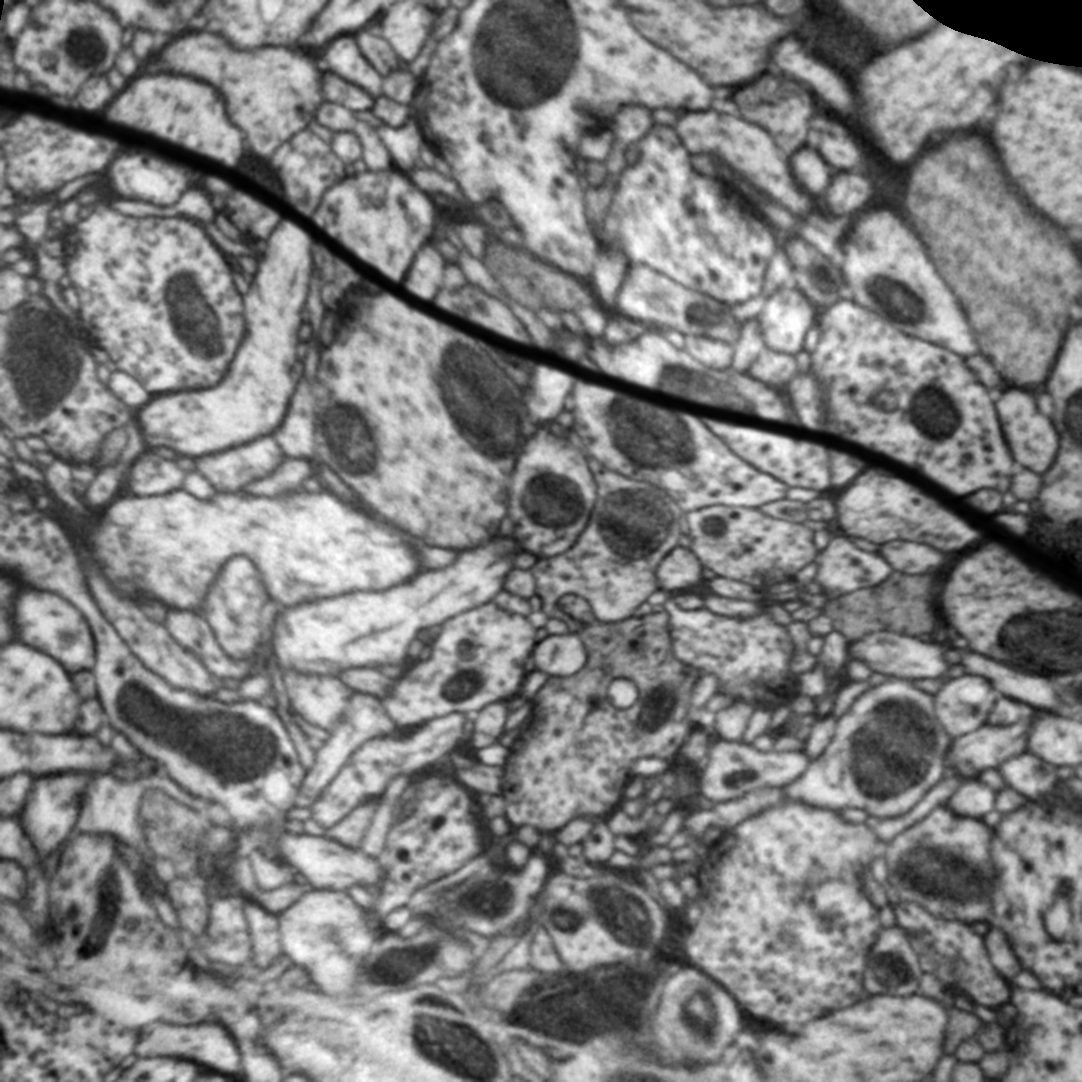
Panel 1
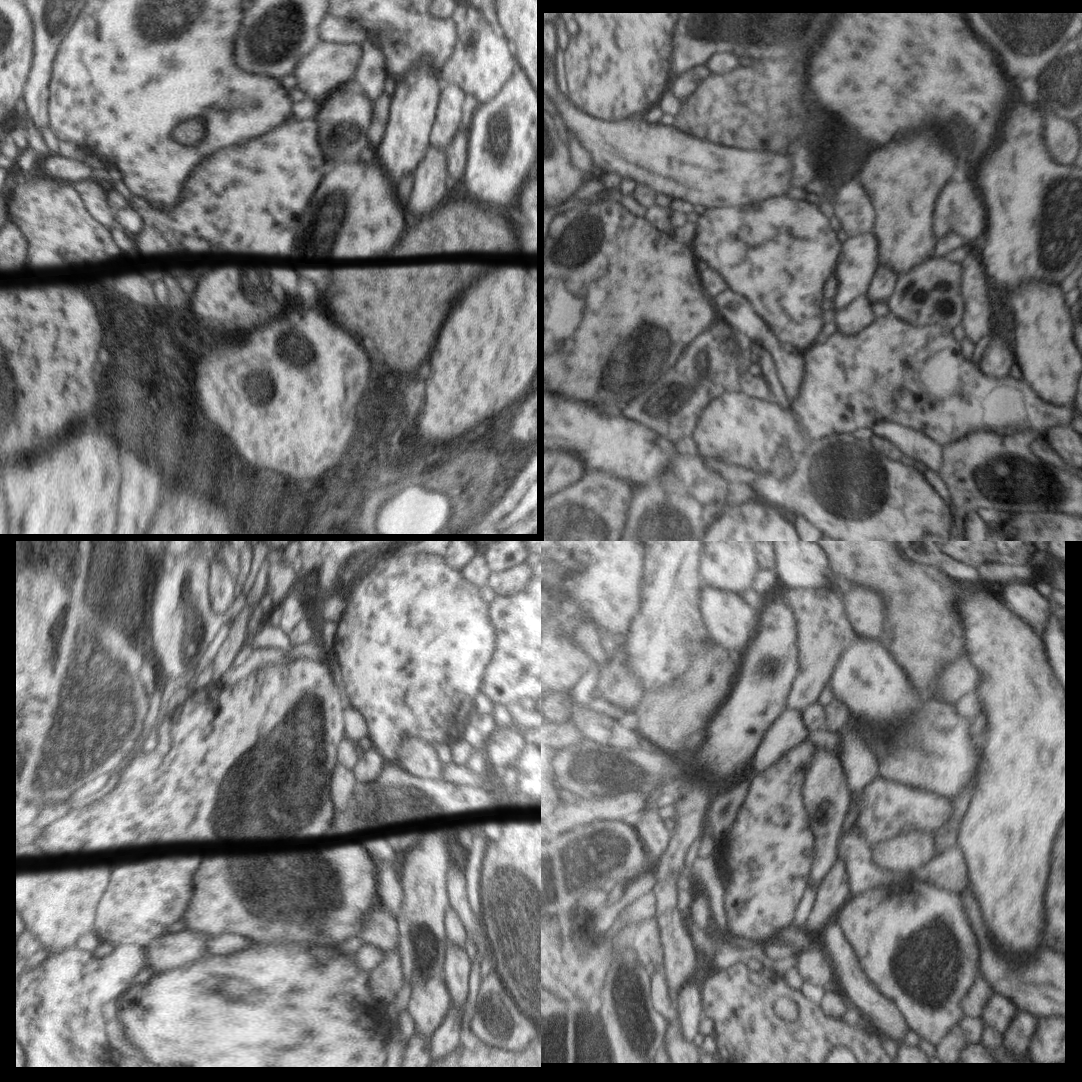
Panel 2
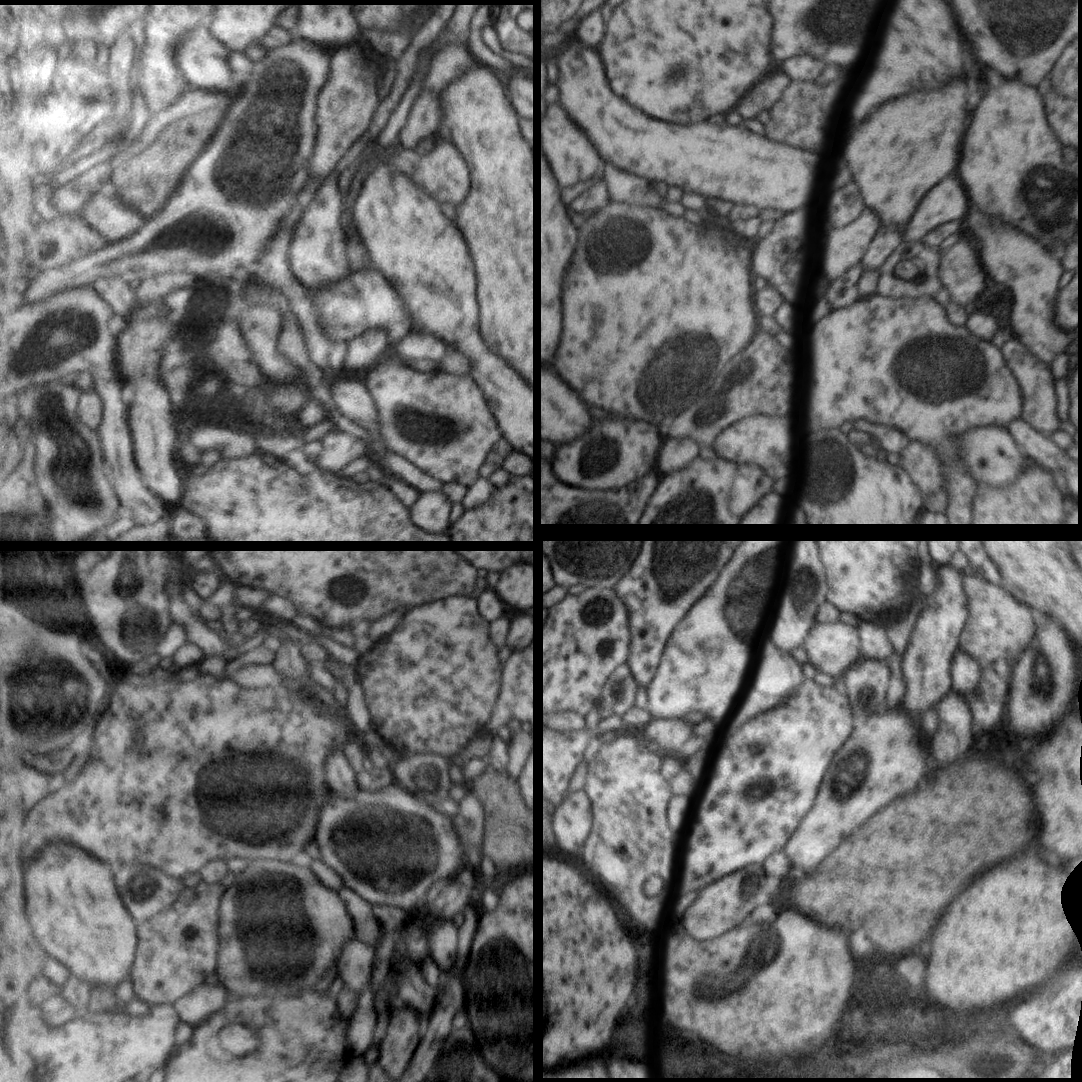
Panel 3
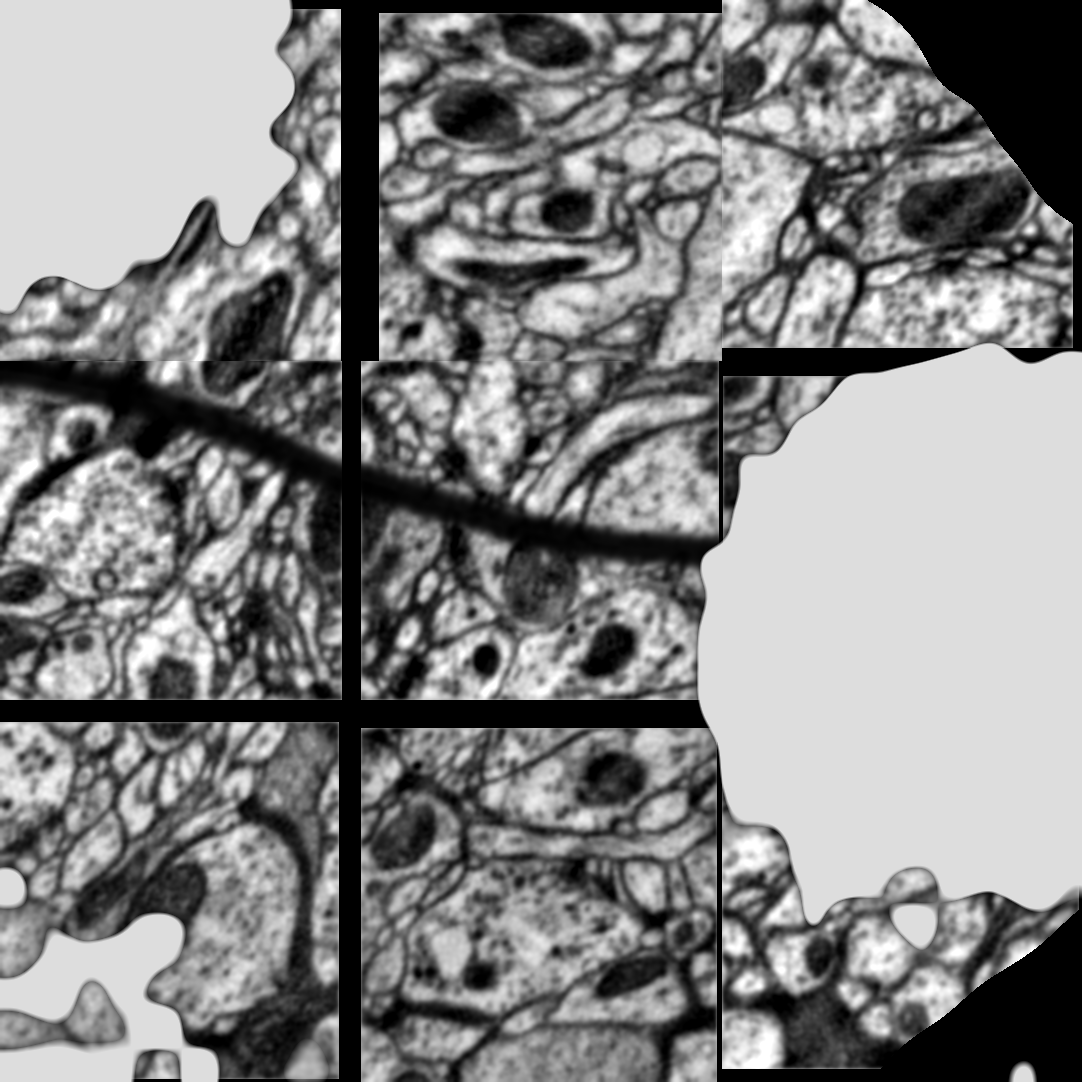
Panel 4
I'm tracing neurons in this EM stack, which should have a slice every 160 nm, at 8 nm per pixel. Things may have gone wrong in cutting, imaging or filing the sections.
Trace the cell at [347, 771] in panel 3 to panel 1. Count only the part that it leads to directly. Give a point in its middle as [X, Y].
[733, 767]

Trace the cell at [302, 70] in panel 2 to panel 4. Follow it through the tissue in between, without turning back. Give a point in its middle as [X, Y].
[645, 881]

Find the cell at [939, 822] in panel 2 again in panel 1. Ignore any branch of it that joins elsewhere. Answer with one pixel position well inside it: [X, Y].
[365, 718]

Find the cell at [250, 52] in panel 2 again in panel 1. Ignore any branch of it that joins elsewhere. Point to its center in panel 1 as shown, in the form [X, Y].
[647, 295]

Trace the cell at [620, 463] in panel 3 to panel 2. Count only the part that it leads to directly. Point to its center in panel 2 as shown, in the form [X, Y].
[1058, 1039]

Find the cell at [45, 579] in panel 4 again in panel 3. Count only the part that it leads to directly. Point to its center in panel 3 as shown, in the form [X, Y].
[147, 891]

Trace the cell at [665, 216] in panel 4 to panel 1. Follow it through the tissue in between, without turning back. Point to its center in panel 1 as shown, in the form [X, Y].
[191, 629]

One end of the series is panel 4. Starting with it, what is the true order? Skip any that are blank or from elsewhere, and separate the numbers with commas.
4, 1, 3, 2

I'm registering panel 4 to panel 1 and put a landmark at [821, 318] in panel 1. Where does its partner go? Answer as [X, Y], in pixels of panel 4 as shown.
[628, 924]

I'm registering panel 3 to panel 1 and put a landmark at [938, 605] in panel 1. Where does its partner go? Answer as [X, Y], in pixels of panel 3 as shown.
[516, 861]

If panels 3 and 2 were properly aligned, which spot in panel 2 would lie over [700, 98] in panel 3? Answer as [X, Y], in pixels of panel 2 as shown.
[634, 95]

